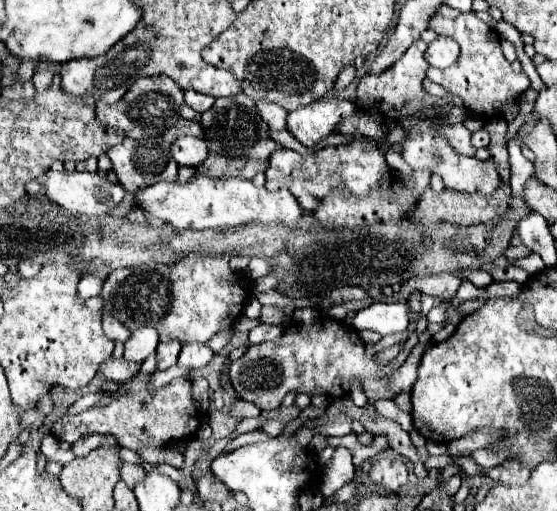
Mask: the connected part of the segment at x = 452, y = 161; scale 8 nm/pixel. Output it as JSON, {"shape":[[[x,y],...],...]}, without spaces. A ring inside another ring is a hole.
{"shape":[[[435,126],[425,132],[419,132],[415,136],[407,136],[403,142],[403,158],[411,168],[429,168],[433,174],[439,174],[445,182],[447,188],[459,190],[459,192],[477,192],[477,194],[491,194],[499,186],[499,174],[495,170],[493,160],[477,160],[477,158],[467,158],[455,154],[455,150],[443,140],[441,130],[445,126]]]}

